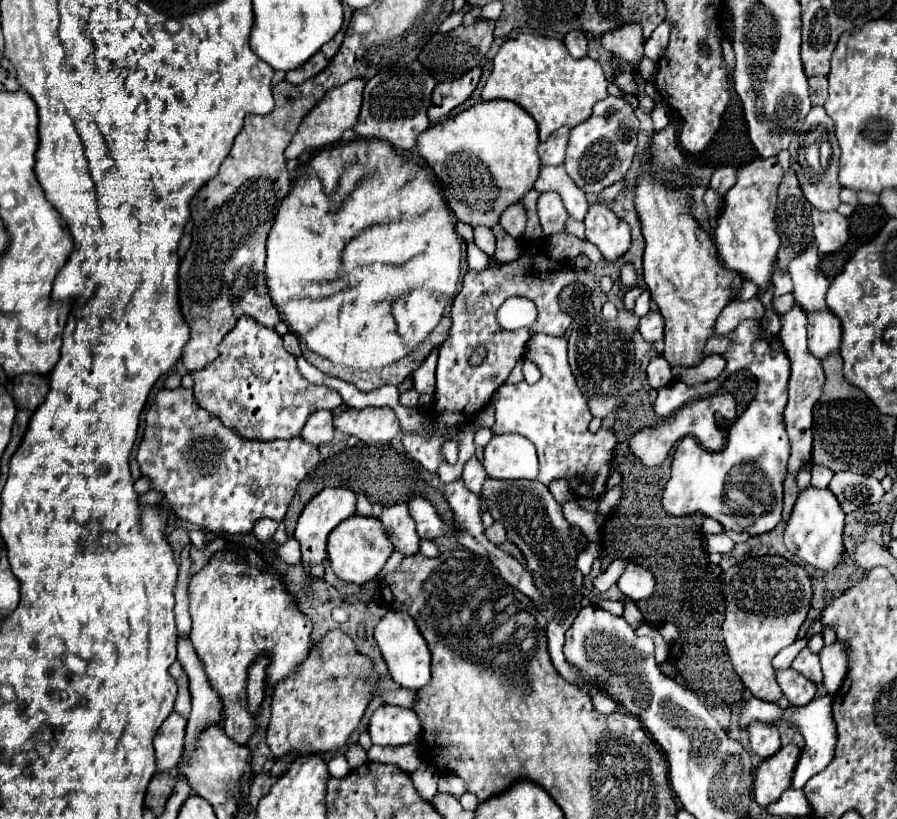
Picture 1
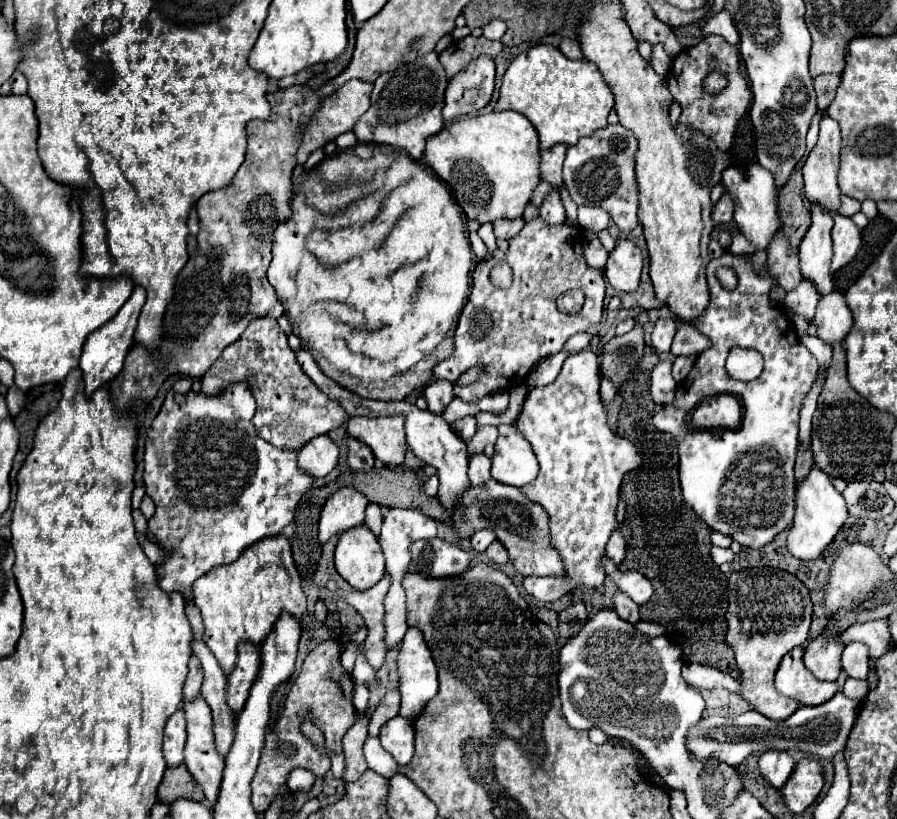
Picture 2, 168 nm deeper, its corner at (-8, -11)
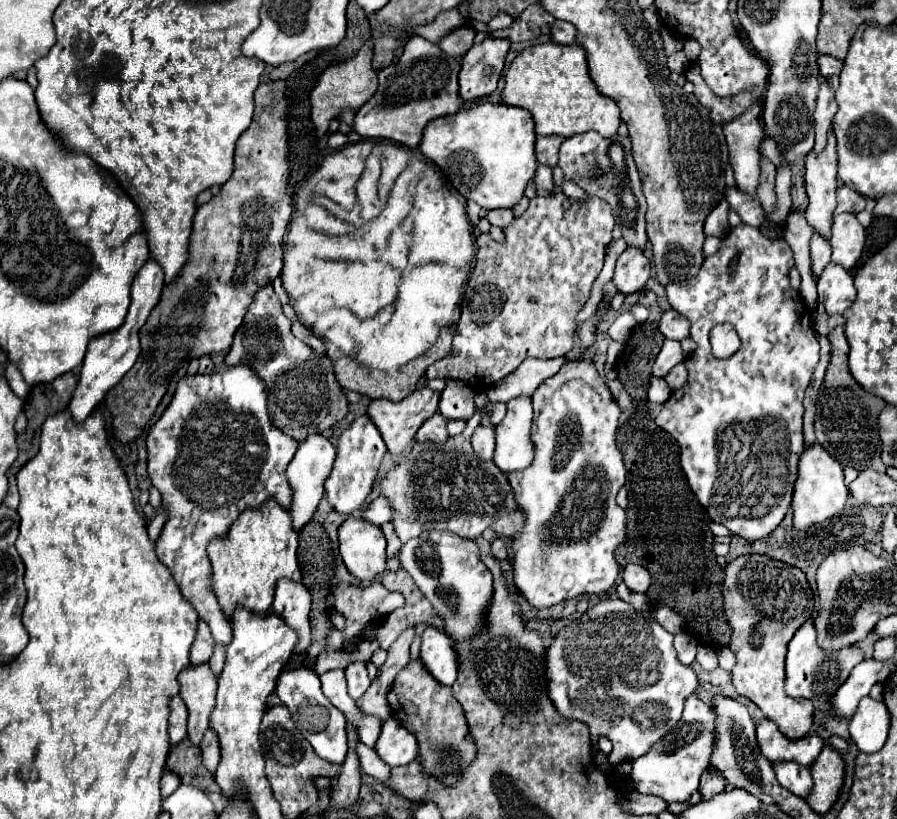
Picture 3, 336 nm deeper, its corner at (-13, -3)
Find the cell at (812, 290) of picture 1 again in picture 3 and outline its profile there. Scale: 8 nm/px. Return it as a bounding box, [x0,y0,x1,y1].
[806,132,836,238]

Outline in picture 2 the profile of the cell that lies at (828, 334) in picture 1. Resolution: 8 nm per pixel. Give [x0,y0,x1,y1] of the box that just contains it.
[813,292,853,344]

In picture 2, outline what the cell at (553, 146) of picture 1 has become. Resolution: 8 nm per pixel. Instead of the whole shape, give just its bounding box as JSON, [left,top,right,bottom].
[541,144,567,186]

